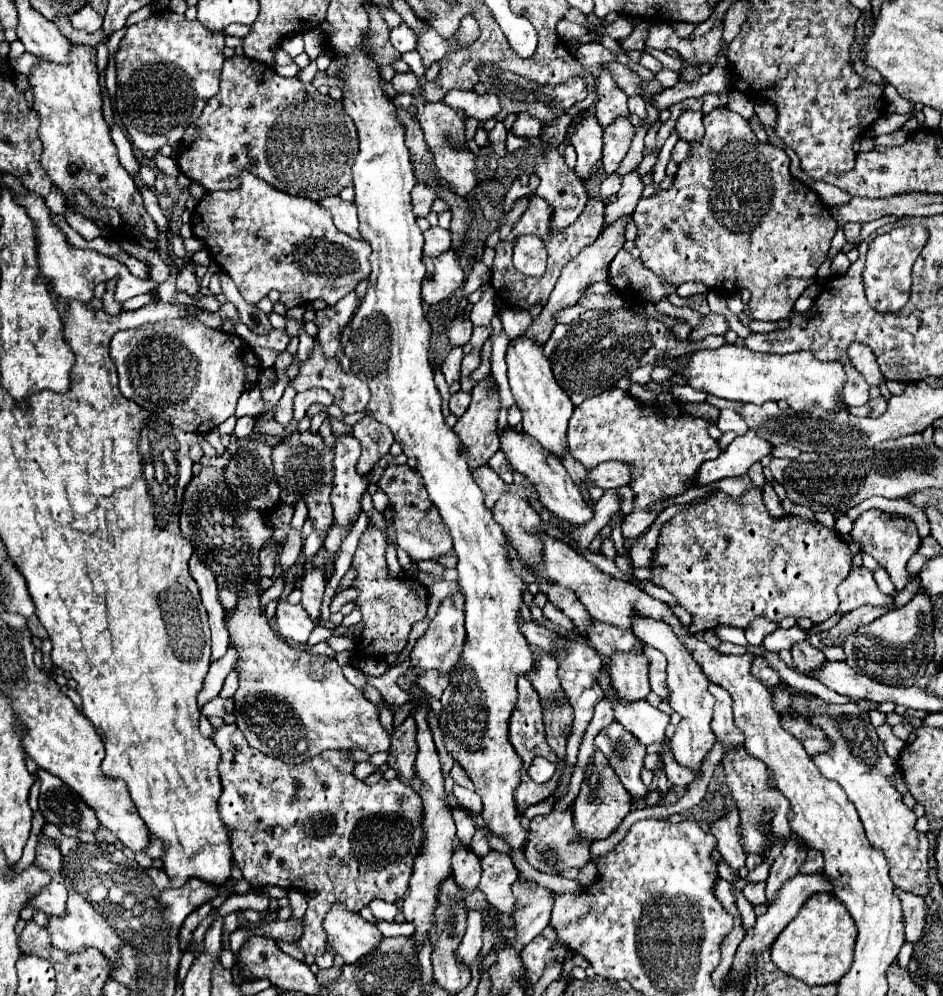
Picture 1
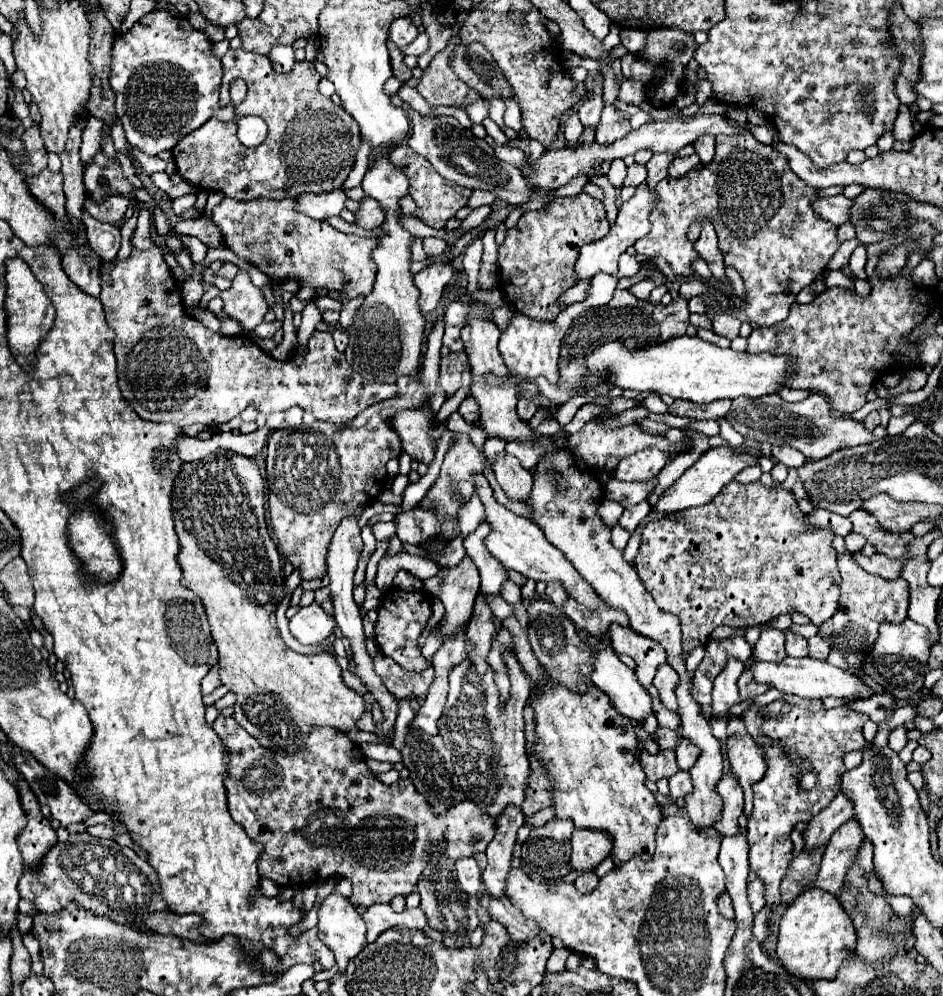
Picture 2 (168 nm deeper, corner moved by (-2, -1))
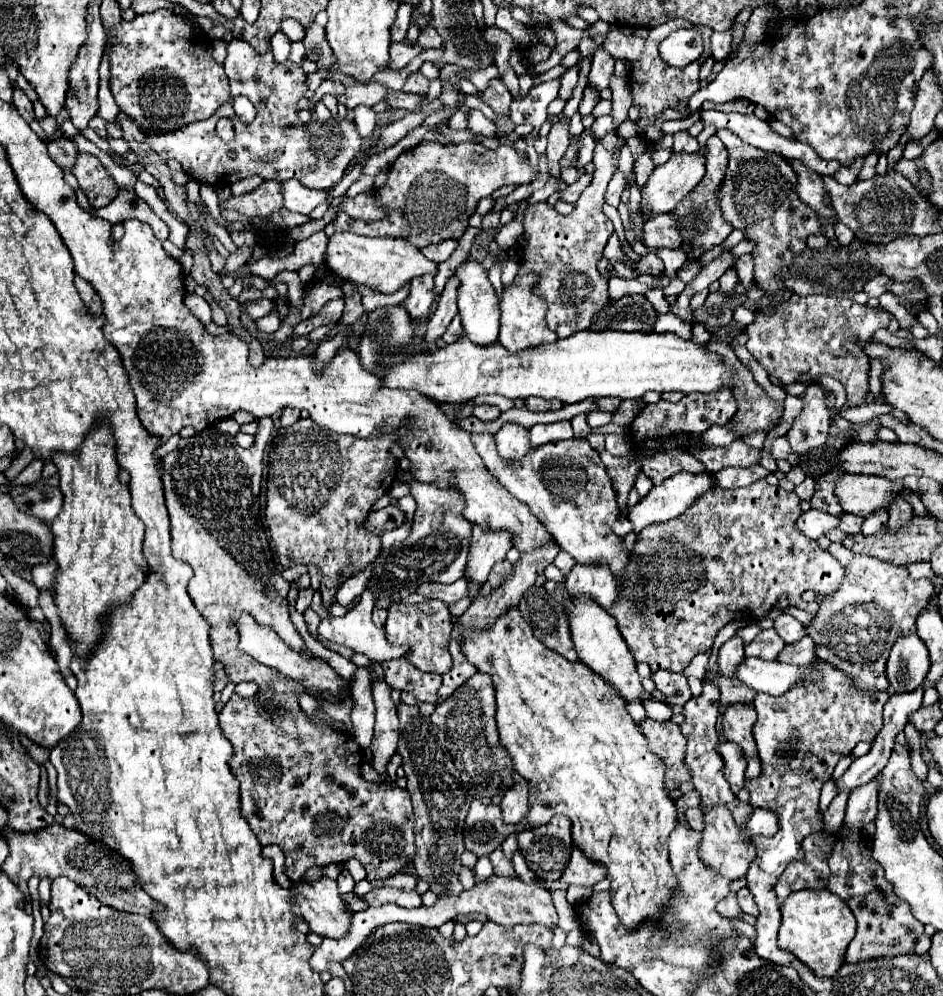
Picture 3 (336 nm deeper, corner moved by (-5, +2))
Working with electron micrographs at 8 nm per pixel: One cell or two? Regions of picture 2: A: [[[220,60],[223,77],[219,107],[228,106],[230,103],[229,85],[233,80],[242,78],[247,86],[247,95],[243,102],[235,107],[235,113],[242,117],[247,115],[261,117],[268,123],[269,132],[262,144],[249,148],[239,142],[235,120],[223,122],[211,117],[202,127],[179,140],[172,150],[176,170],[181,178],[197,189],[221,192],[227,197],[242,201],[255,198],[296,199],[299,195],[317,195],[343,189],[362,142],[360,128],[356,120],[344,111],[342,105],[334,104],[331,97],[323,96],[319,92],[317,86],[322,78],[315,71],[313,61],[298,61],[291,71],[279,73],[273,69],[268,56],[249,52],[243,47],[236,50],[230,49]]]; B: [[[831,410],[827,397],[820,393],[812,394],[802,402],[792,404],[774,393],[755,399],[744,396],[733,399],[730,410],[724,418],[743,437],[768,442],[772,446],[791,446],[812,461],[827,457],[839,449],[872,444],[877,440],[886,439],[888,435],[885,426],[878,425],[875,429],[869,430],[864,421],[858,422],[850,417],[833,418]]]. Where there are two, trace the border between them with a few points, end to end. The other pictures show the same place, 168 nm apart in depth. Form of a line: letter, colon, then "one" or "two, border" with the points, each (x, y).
A: one
B: one

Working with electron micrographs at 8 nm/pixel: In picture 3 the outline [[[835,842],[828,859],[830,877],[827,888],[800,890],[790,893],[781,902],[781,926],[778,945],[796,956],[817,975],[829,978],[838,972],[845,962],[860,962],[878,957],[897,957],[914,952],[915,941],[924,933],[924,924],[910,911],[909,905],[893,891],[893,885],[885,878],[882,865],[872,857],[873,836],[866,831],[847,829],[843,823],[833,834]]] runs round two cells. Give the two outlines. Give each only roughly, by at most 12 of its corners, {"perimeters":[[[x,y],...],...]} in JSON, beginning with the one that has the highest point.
{"perimeters":[[[843,823],[827,889],[857,922],[845,962],[914,952],[924,924]],[[827,888],[781,902],[778,945],[817,975],[845,963],[857,922]]]}

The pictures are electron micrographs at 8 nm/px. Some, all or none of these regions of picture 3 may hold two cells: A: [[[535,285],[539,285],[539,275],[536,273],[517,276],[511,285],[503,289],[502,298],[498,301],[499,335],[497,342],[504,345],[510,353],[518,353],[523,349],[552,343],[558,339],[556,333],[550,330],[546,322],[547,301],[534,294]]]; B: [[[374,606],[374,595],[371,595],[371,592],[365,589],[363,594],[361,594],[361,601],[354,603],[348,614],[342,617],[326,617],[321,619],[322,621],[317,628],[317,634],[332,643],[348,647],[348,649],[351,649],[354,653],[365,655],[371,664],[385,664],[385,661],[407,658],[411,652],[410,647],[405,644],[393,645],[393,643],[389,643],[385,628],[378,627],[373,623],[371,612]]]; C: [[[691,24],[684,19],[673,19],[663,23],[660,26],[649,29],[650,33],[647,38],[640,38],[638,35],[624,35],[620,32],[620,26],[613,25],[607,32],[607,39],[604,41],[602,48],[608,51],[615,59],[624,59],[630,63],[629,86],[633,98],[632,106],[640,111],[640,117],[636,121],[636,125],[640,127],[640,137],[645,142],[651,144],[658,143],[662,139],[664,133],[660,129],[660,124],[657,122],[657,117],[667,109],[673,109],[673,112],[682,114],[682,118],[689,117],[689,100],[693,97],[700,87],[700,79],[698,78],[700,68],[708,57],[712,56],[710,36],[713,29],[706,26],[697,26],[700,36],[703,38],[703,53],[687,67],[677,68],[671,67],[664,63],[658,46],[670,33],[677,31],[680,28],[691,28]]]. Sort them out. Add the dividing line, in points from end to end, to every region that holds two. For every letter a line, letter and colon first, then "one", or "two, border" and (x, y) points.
A: one
B: one
C: one

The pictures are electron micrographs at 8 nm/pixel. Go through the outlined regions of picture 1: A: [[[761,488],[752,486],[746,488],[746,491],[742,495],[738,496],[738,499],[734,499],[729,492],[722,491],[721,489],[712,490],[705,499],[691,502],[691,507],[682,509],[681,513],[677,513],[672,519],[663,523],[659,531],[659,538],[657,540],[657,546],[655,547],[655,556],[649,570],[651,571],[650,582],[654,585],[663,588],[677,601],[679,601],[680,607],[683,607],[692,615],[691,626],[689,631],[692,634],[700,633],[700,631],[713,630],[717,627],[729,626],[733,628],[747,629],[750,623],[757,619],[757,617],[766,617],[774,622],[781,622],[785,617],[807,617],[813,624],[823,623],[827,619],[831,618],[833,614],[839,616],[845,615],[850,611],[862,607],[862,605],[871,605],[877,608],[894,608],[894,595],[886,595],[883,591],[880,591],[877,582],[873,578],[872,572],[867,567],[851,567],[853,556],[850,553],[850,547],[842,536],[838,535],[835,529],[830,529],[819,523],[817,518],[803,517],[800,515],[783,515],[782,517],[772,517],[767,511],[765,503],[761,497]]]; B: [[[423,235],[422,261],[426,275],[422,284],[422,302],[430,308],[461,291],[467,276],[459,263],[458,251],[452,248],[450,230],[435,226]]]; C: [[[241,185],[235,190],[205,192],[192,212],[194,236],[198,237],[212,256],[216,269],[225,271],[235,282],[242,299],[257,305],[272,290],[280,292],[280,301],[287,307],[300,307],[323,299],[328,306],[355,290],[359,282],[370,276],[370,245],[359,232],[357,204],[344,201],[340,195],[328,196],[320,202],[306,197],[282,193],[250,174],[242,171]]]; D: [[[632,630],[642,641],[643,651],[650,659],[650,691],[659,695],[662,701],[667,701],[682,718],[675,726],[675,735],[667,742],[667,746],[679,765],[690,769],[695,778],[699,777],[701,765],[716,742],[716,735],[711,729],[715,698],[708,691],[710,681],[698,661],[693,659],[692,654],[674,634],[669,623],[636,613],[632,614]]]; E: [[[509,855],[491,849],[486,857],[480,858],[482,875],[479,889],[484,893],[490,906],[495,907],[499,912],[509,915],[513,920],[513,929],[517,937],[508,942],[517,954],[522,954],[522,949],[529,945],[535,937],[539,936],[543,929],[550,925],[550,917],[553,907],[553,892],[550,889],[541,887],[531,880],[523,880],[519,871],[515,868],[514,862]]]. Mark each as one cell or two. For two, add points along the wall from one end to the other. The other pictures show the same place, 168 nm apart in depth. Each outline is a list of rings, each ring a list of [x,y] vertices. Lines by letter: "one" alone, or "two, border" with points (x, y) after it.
A: two, border (851, 567), (848, 570), (847, 576), (836, 587), (836, 595), (839, 599), (836, 613)
B: two, border (451, 248), (437, 256), (424, 256)
C: two, border (320, 202), (320, 205), (329, 212), (332, 222), (339, 230), (354, 238), (361, 239)
D: two, border (643, 645), (652, 646), (666, 659), (665, 686), (668, 702)
E: two, border (520, 879), (511, 886), (511, 893), (515, 902), (510, 915)

